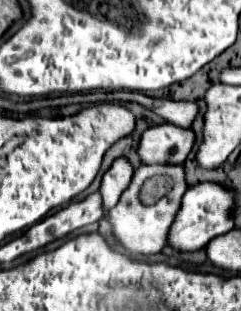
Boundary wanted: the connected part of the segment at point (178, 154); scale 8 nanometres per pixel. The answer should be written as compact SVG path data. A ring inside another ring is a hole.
M170 123L154 125L140 139L140 159L146 165L180 165L192 151L196 135L192 129L174 127Z

